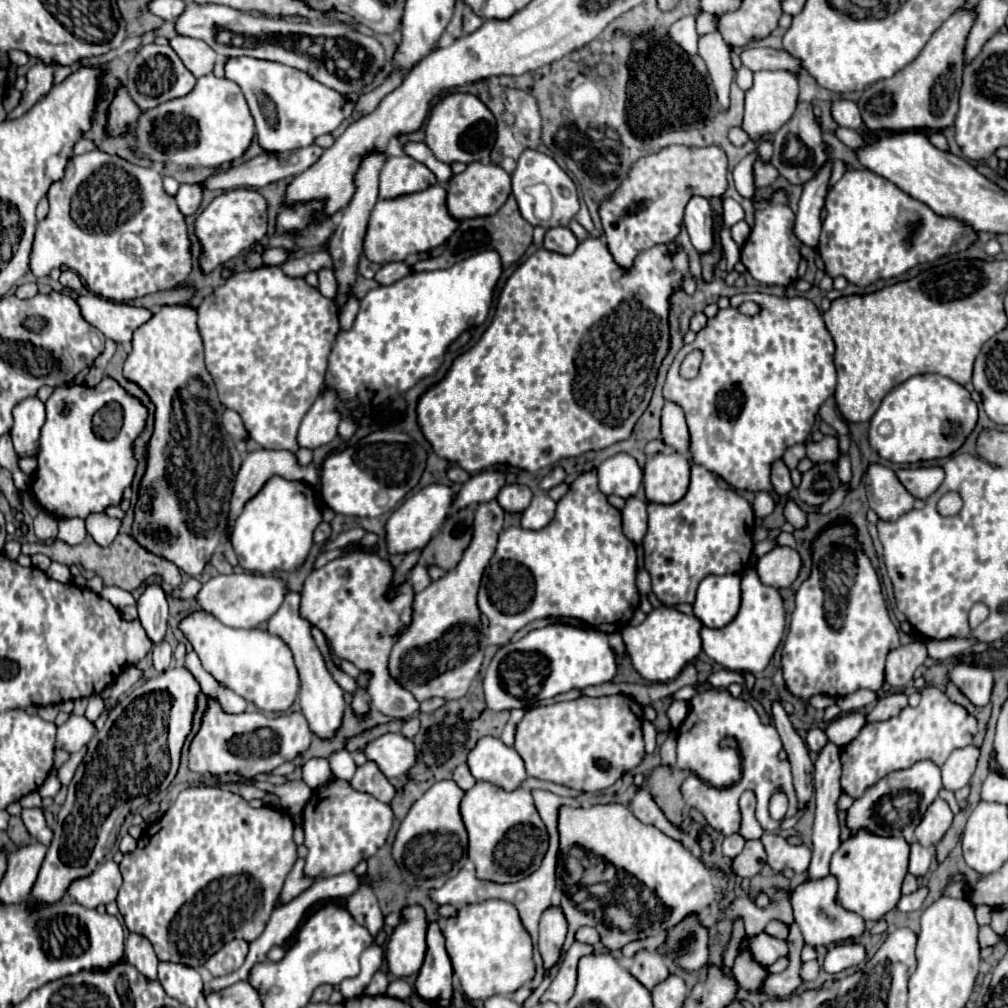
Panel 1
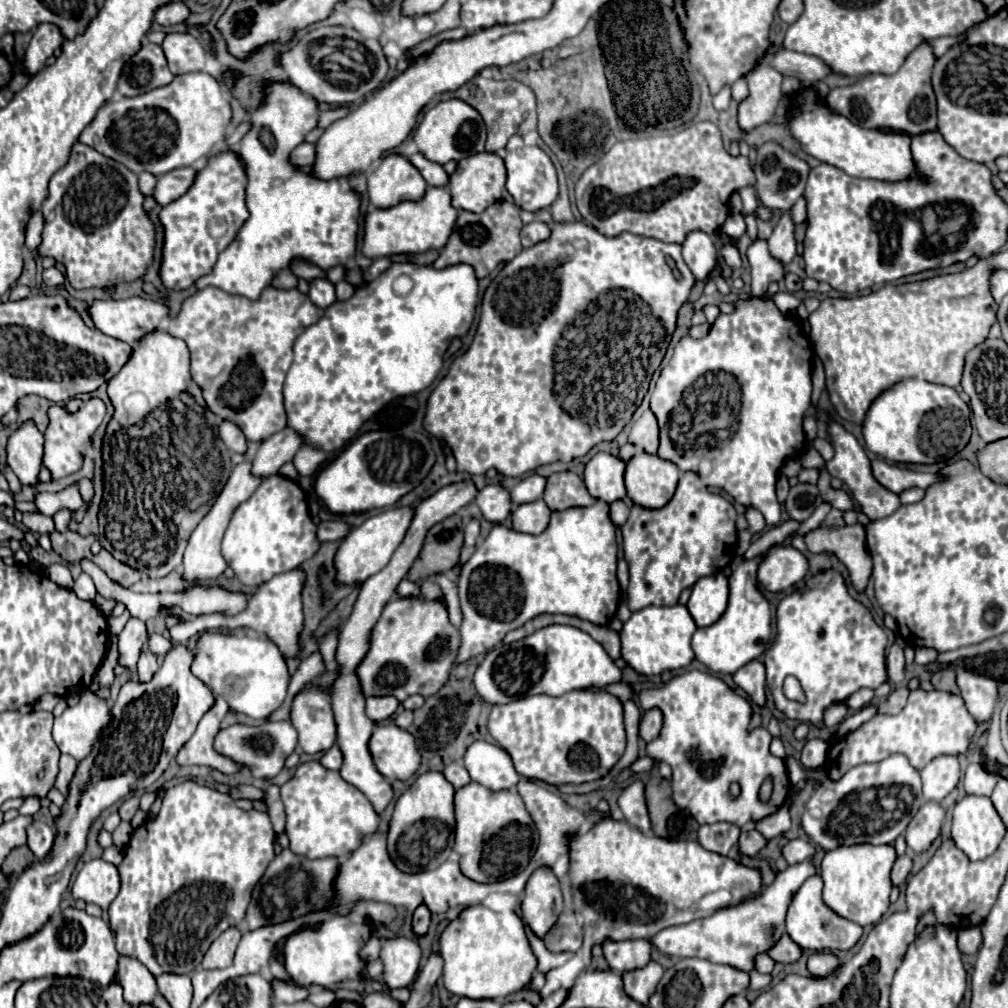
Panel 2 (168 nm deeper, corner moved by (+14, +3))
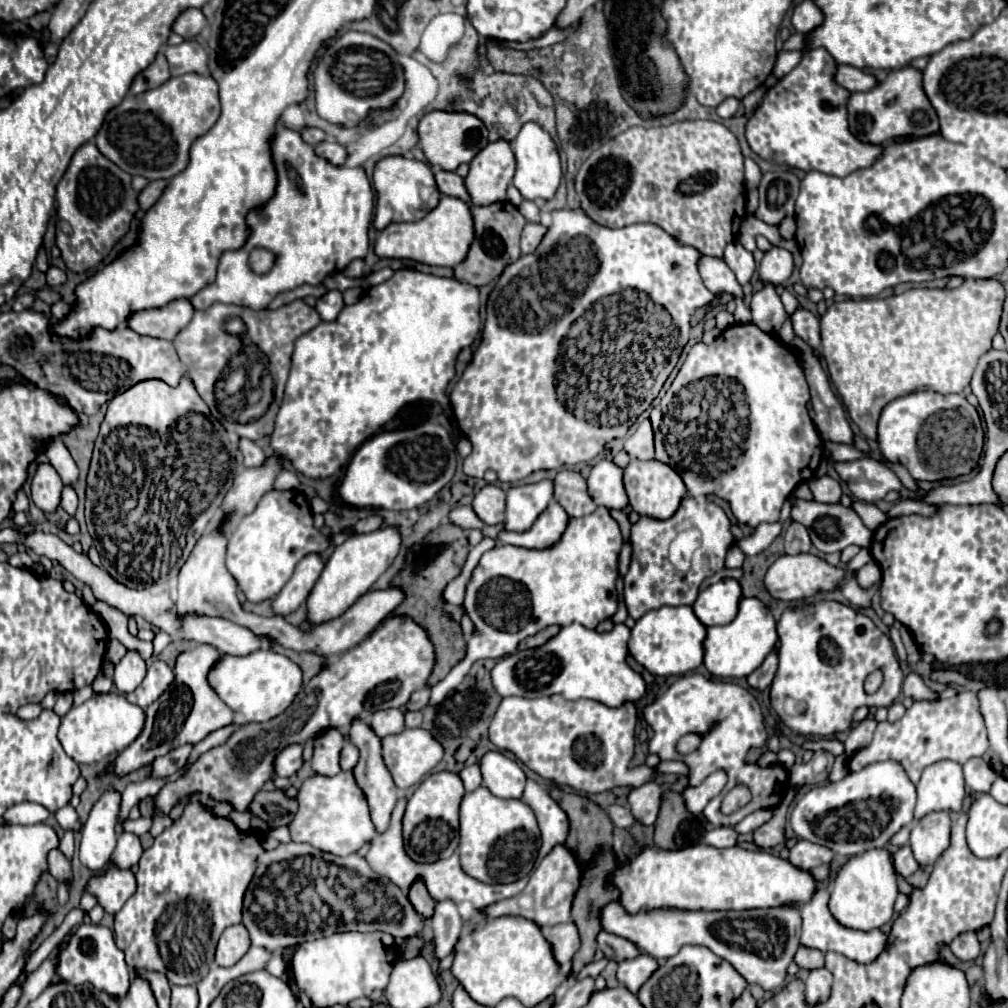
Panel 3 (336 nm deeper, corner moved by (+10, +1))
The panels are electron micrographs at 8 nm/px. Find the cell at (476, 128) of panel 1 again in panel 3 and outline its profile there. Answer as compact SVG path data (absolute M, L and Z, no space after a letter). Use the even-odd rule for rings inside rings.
M430 111L422 117L420 127L420 147L430 165L436 165L444 171L456 171L460 163L470 163L486 145L488 145L488 129L484 123L470 113L464 111Z

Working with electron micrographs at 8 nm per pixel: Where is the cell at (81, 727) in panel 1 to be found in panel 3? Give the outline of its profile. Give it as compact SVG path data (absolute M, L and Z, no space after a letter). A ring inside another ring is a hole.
M106 693L94 695L78 707L72 707L64 717L58 731L58 739L64 751L76 763L98 763L100 759L114 755L128 747L136 735L140 735L140 727L144 725L144 709L126 701L124 695Z

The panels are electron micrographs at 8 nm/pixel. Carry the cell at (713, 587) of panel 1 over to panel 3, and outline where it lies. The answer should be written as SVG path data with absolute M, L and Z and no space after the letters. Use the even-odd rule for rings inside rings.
M722 579L704 589L692 605L696 617L706 625L726 625L738 613L738 601L742 597L740 583L736 579Z

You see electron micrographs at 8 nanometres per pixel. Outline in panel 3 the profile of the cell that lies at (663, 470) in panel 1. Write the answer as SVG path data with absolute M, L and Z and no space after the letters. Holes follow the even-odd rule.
M632 459L628 463L628 467L624 469L624 485L626 485L626 493L630 497L630 507L640 513L640 515L648 515L654 519L668 519L674 515L674 511L678 509L682 497L686 495L686 487L684 481L680 479L680 475L676 471L672 471L672 467L668 467L662 461L650 459L650 461L640 461L640 459Z

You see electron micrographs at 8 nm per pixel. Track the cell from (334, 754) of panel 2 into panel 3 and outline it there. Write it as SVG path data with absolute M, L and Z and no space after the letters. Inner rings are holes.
M346 743L340 753L340 767L344 771L350 771L350 769L354 769L356 763L358 763L358 749L352 743Z

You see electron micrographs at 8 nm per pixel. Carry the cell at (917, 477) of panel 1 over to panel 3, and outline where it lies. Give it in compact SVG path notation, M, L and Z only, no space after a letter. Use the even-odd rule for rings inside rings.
M860 459L854 463L836 463L836 471L848 483L850 493L860 501L884 499L888 491L900 491L900 479L874 459Z

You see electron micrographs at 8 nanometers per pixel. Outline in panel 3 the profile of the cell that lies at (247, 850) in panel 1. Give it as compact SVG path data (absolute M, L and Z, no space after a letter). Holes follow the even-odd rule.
M190 801L186 807L184 807L184 813L180 819L176 819L168 829L164 829L156 839L154 839L154 845L148 847L140 861L138 861L138 873L136 873L136 883L138 883L138 889L136 893L124 903L124 907L114 915L114 939L116 939L116 945L124 951L126 955L126 965L130 969L144 969L144 971L158 971L158 973L164 973L168 977L168 981L172 985L196 985L200 979L204 979L204 975L208 973L208 967L210 963L214 961L214 951L216 951L216 943L222 935L222 931L230 925L236 925L242 921L242 901L244 901L244 893L254 877L254 871L258 867L258 857L264 855L264 847L260 843L260 837L254 835L254 833L246 833L246 831L240 831L230 819L226 817L218 817L208 805L200 803L200 801Z

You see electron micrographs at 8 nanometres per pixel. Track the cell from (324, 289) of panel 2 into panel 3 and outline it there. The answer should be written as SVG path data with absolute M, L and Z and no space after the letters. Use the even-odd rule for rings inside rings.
M326 291L318 301L316 301L316 311L320 313L322 321L332 321L344 307L342 293L340 291Z

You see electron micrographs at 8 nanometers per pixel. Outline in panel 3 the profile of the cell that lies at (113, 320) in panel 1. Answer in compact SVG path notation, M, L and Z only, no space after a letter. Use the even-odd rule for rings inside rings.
M176 299L158 309L142 309L130 313L126 325L138 335L174 339L174 335L190 323L192 311L194 307L188 299Z

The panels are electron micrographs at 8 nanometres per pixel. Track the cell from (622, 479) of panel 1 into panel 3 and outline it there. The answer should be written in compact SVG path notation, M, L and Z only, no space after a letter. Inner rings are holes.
M598 461L588 477L588 493L596 505L608 509L624 509L628 505L628 495L622 483L622 469L612 461Z

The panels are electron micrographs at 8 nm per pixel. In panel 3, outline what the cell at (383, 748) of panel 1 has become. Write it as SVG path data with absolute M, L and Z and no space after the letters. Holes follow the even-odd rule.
M420 727L418 729L404 729L398 735L386 735L382 739L382 757L384 757L384 763L386 763L388 771L392 773L394 783L400 789L408 789L414 783L418 783L424 775L428 775L438 765L438 761L442 759L442 753L444 751L440 747L440 743L432 735L428 735L428 731L424 731Z

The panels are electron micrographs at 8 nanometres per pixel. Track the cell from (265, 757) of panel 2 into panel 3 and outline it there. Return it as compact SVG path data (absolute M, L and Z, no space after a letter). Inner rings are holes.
M300 743L286 745L274 759L274 775L290 777L300 769L300 765L302 765L302 745Z

